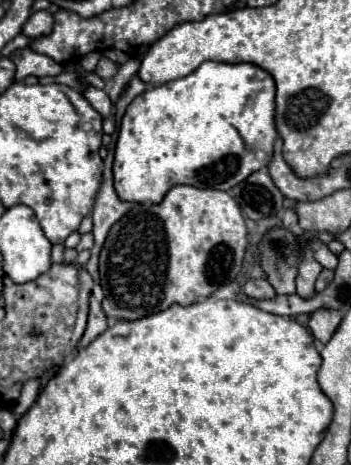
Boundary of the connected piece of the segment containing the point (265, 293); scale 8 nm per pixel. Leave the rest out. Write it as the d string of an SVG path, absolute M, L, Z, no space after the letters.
M263 277L259 279L249 279L243 287L243 293L251 299L251 301L259 301L259 299L271 299L275 297L275 289L271 287L271 283Z

